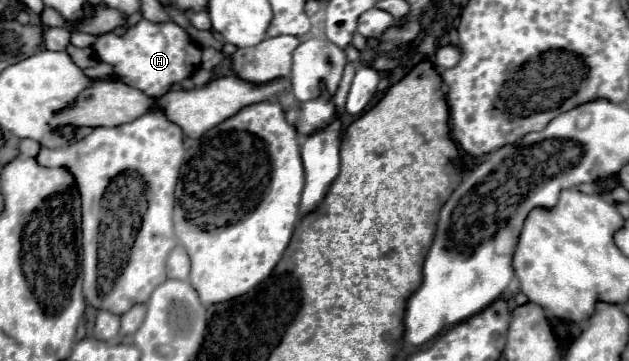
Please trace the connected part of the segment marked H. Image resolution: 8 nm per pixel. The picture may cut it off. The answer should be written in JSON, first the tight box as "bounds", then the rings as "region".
{"bounds":[93,19,201,97],"region":[[[141,19],[135,27],[131,27],[123,37],[117,35],[99,35],[93,43],[95,57],[113,65],[113,77],[149,93],[153,97],[169,91],[171,85],[181,83],[185,77],[201,65],[201,47],[177,25],[177,23],[149,23]]]}

